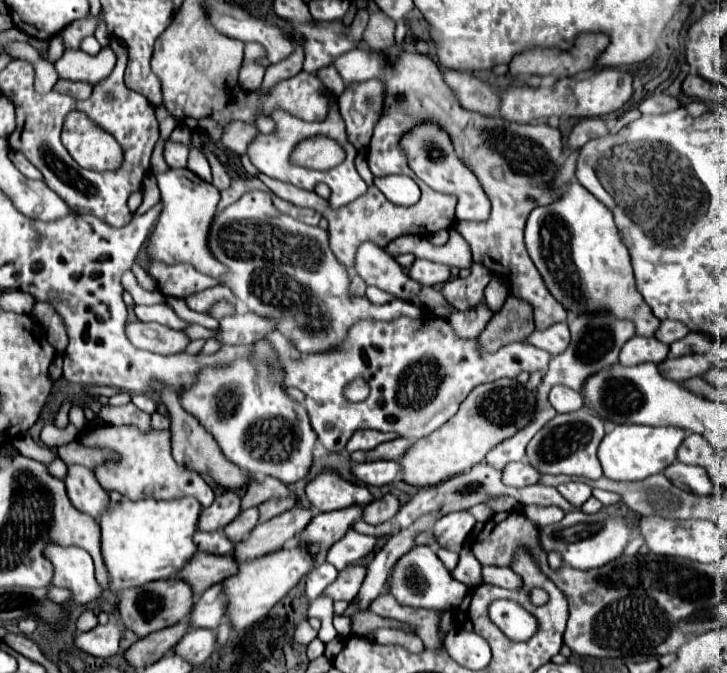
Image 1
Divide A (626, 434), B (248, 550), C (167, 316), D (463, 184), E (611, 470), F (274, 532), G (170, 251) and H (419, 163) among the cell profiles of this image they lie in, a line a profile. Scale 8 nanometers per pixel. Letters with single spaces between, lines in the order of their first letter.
A E
B F
C
D H
G

